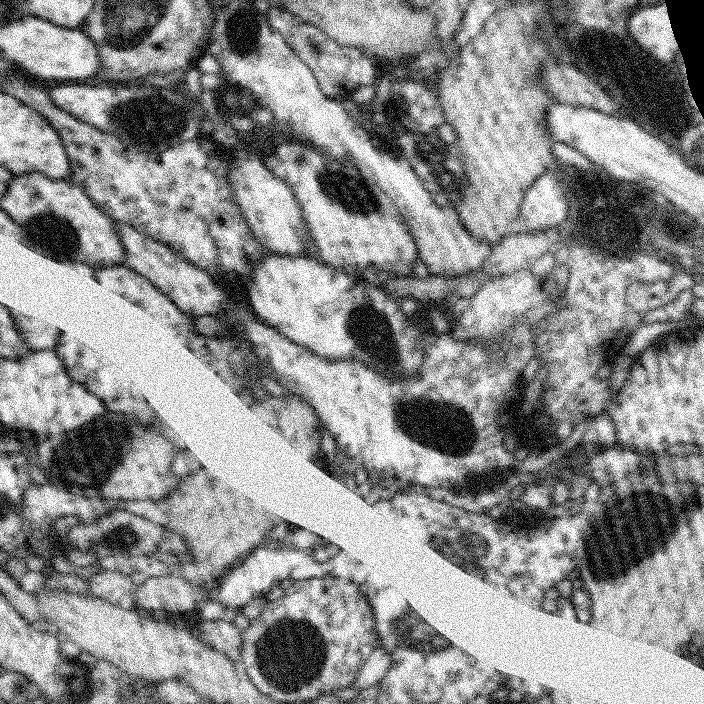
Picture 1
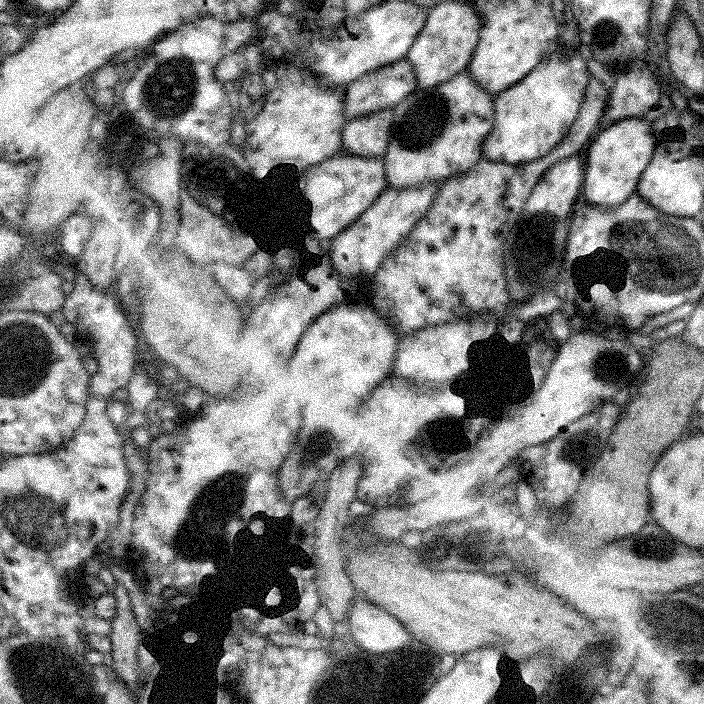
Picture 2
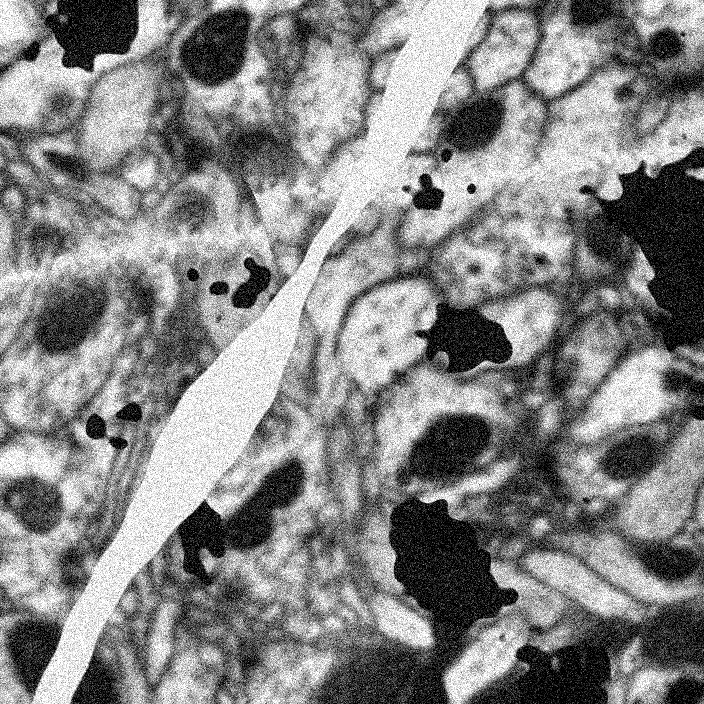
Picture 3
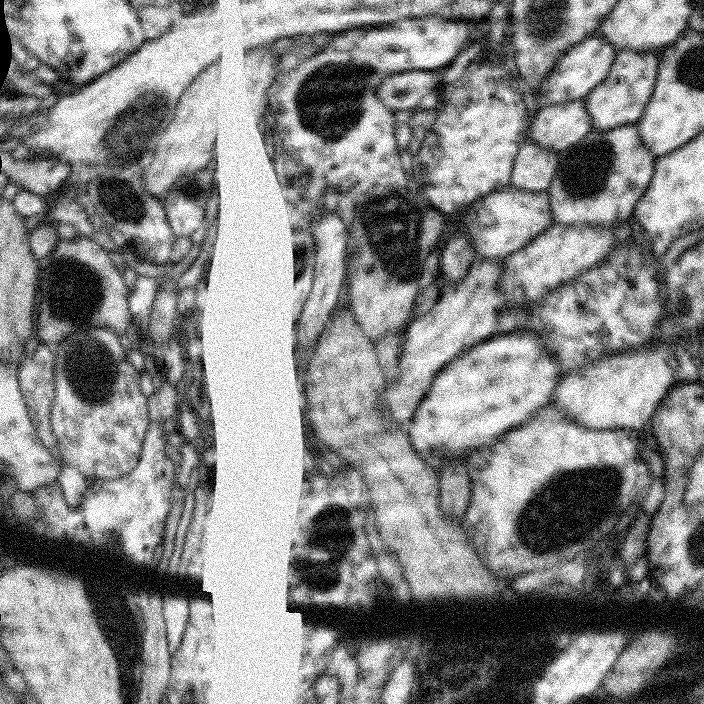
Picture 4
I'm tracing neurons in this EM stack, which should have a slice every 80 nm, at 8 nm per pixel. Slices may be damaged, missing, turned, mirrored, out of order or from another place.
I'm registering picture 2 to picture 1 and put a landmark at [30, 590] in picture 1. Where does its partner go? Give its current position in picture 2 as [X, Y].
[85, 104]

